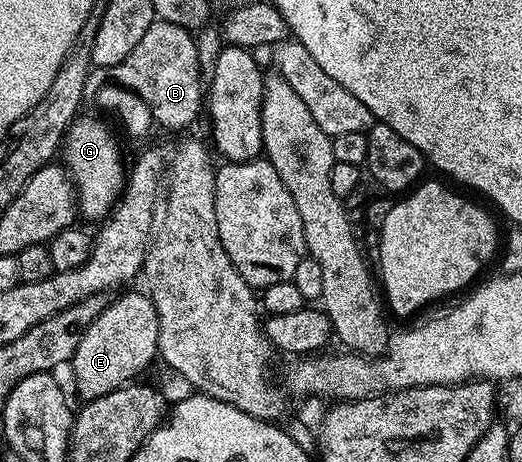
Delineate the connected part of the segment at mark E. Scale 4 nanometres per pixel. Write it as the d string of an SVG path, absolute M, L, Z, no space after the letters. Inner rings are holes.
M125 293L122 297L114 296L101 314L83 331L79 339L79 347L75 347L75 355L71 362L73 377L77 380L77 393L82 402L93 401L97 397L107 395L116 389L130 384L149 364L158 360L157 344L159 343L159 315L155 311L155 303L148 293Z

